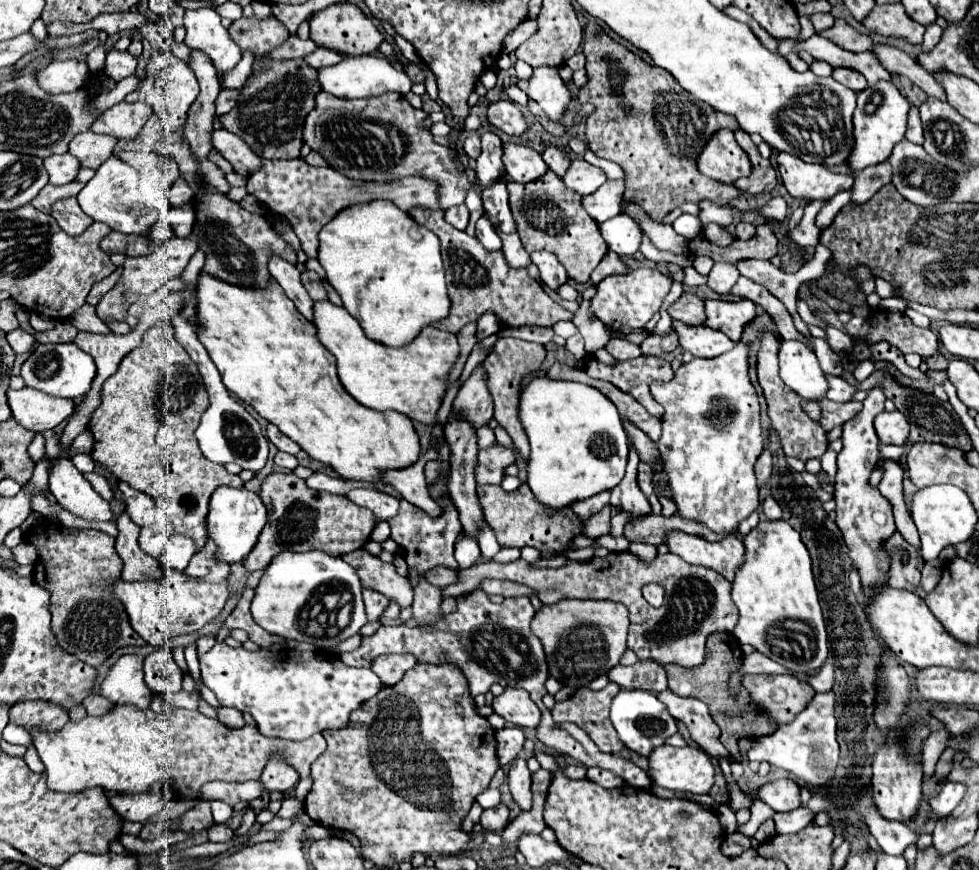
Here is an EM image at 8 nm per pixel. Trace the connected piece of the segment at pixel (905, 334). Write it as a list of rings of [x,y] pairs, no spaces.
[[[877,312],[871,318],[873,330],[867,334],[867,342],[887,340],[903,354],[917,352],[923,358],[937,352],[937,336],[931,328],[915,326],[905,314],[891,314],[891,312]]]

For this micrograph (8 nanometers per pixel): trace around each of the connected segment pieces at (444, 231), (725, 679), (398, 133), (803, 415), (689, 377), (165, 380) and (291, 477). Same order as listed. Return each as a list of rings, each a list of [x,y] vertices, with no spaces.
[[[415,208],[415,210],[409,210],[409,214],[421,224],[425,226],[427,230],[435,232],[441,240],[441,254],[443,254],[443,264],[445,264],[445,272],[447,272],[447,288],[449,288],[449,298],[451,298],[451,310],[447,314],[447,318],[439,320],[439,322],[433,322],[435,328],[463,328],[465,324],[473,322],[473,320],[479,320],[481,314],[485,312],[495,312],[497,316],[497,322],[499,324],[507,324],[507,320],[511,322],[517,322],[513,326],[553,326],[555,322],[559,320],[573,320],[573,314],[565,308],[561,308],[529,274],[527,270],[513,270],[505,258],[503,258],[503,252],[497,250],[497,252],[489,252],[485,250],[479,240],[475,236],[469,236],[467,232],[463,230],[455,230],[451,228],[447,222],[445,222],[445,212],[443,210],[427,210],[427,208]]]
[[[715,632],[715,634],[711,634],[707,638],[707,648],[705,648],[703,664],[693,666],[693,668],[673,666],[673,664],[665,666],[665,672],[667,672],[667,678],[669,678],[669,688],[675,694],[699,698],[699,700],[703,700],[709,706],[711,716],[715,718],[715,722],[721,728],[721,742],[729,750],[733,760],[737,760],[737,740],[739,738],[753,736],[753,734],[755,736],[763,736],[763,734],[775,732],[773,726],[769,722],[765,722],[765,718],[759,716],[759,712],[755,712],[755,704],[749,698],[747,690],[743,690],[737,698],[731,698],[731,694],[729,694],[729,686],[727,686],[729,684],[729,674],[733,670],[737,670],[741,666],[741,660],[743,660],[741,650],[739,650],[739,654],[735,654],[735,650],[737,650],[737,642],[735,642],[733,634],[729,634],[729,632]]]
[[[319,92],[315,100],[317,100],[317,106],[305,120],[305,126],[313,132],[313,136],[305,144],[309,144],[311,150],[317,150],[331,168],[337,168],[347,178],[373,180],[373,182],[391,182],[391,180],[405,178],[409,174],[435,178],[441,184],[439,186],[439,198],[441,198],[439,204],[441,204],[443,210],[447,210],[449,206],[465,202],[465,196],[467,196],[467,192],[471,188],[471,180],[467,178],[467,172],[461,166],[457,152],[453,148],[441,146],[441,144],[437,144],[433,140],[431,128],[423,126],[425,120],[429,118],[429,114],[425,110],[413,108],[405,100],[405,96],[401,96],[401,94],[385,94],[385,96],[379,96],[379,98],[341,100],[341,98],[335,98],[333,94]]]
[[[763,328],[757,330],[759,334],[759,352],[757,352],[757,380],[763,388],[765,400],[767,400],[767,416],[771,420],[771,426],[777,430],[779,438],[781,438],[781,446],[785,456],[793,456],[799,460],[809,460],[809,458],[821,458],[823,452],[827,450],[827,434],[825,430],[819,426],[819,422],[811,420],[807,416],[807,412],[803,410],[801,402],[803,398],[799,398],[799,394],[795,394],[795,390],[791,390],[781,378],[779,378],[779,362],[777,362],[777,350],[779,350],[779,338]]]
[[[735,344],[733,350],[719,358],[693,358],[689,364],[681,364],[671,382],[651,384],[651,394],[665,408],[661,418],[663,432],[657,446],[669,476],[677,514],[685,520],[705,524],[715,534],[733,532],[759,506],[753,466],[763,452],[763,436],[759,426],[757,394],[747,376],[747,356],[749,348],[745,344]]]
[[[153,326],[143,336],[139,348],[131,350],[127,358],[119,364],[117,372],[111,374],[101,388],[101,404],[89,416],[87,428],[95,436],[95,444],[91,450],[93,460],[105,466],[117,480],[127,482],[131,488],[149,494],[159,506],[165,504],[165,510],[175,526],[177,534],[191,536],[201,550],[207,540],[207,510],[209,498],[217,486],[243,486],[243,480],[235,474],[229,474],[221,464],[215,464],[203,458],[199,444],[195,442],[195,430],[199,426],[201,414],[209,406],[209,394],[199,378],[199,370],[195,362],[191,362],[189,354],[177,344],[173,328]]]
[[[275,472],[263,480],[261,500],[267,506],[269,518],[255,544],[255,550],[245,558],[247,570],[265,570],[273,556],[283,550],[307,552],[307,550],[321,550],[331,556],[343,556],[347,552],[359,550],[367,544],[371,530],[375,528],[377,520],[371,510],[353,504],[349,498],[329,492],[313,490],[305,484],[303,478],[297,478],[293,472]]]

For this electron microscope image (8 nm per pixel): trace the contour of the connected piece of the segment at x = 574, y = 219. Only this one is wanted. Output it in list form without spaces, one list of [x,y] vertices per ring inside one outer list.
[[[551,170],[529,184],[509,182],[507,188],[509,206],[515,216],[517,232],[525,250],[549,250],[557,254],[571,280],[589,282],[589,274],[607,254],[607,242],[603,242],[597,222],[591,220],[589,214],[581,208],[581,196],[577,192],[569,192],[557,178],[557,174],[553,174]]]

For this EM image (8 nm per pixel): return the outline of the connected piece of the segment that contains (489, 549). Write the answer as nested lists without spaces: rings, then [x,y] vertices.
[[[485,528],[479,536],[479,548],[481,548],[481,554],[485,560],[491,560],[495,556],[495,552],[501,550],[499,542],[495,540],[495,534],[491,532],[491,528]]]

